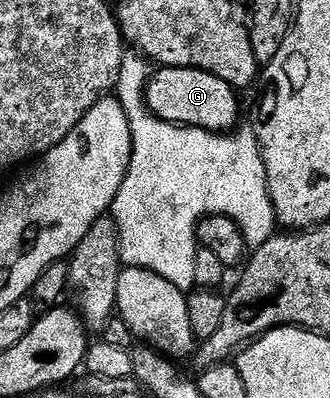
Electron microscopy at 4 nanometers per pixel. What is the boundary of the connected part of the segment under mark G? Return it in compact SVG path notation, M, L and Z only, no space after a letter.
M167 66L158 69L145 88L145 102L156 118L176 126L194 126L197 130L209 130L212 134L229 132L236 127L233 125L241 114L237 98L238 91L227 84L227 80L219 80L219 76L211 76L211 72L195 68Z

